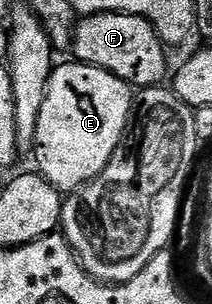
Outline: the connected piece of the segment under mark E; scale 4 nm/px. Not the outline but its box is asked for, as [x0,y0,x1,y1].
[32,61,135,193]

